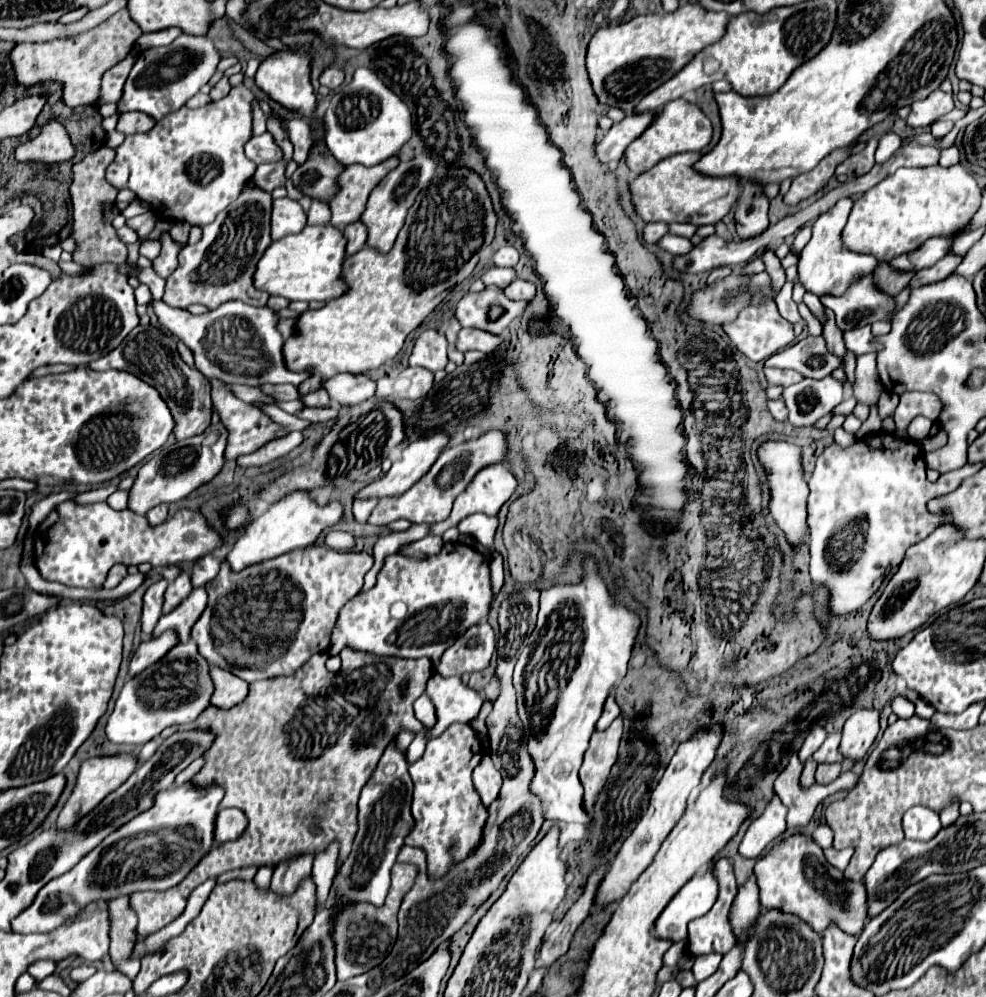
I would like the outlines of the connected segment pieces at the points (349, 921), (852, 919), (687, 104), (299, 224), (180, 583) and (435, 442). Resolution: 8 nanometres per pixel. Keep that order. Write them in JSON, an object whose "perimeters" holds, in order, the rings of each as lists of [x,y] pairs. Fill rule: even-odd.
{"perimeters":[[[[395,863],[391,877],[391,889],[389,895],[385,899],[383,907],[371,907],[369,903],[351,903],[349,907],[343,907],[337,921],[335,921],[335,929],[333,929],[333,937],[335,937],[335,957],[337,957],[337,979],[345,981],[349,977],[361,975],[369,969],[373,969],[375,965],[379,965],[389,949],[393,947],[395,939],[397,939],[397,913],[399,913],[399,905],[403,901],[403,895],[411,889],[411,885],[415,883],[419,869],[415,865],[409,863]]],[[[793,833],[771,847],[761,859],[757,859],[755,875],[761,889],[761,903],[767,909],[781,909],[799,915],[815,931],[823,931],[831,921],[835,921],[845,933],[860,935],[867,919],[867,892],[863,880],[843,881],[843,875],[825,863],[821,847],[803,833]],[[831,889],[837,900],[831,900]],[[842,895],[843,901],[839,901]],[[844,903],[844,904],[839,904]]],[[[675,99],[667,103],[659,113],[655,115],[655,121],[645,129],[643,135],[639,135],[625,151],[627,167],[633,173],[645,173],[661,159],[667,159],[677,153],[685,151],[699,151],[711,141],[711,121],[705,117],[705,113],[687,99]]],[[[275,199],[271,215],[271,237],[281,239],[291,233],[299,233],[307,225],[307,213],[295,199]]],[[[181,573],[173,583],[169,583],[167,591],[165,591],[165,603],[163,603],[163,613],[173,611],[189,593],[191,593],[191,581],[189,581],[189,573]]],[[[435,433],[431,437],[409,443],[403,449],[401,459],[397,459],[383,477],[363,487],[355,495],[355,499],[371,499],[371,497],[383,499],[383,497],[395,497],[399,493],[405,493],[429,471],[431,463],[439,457],[447,441],[449,439],[445,433]]]]}

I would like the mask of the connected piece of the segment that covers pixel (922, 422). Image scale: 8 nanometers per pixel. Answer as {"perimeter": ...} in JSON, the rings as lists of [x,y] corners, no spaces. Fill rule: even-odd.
{"perimeter":[[[915,417],[911,427],[907,429],[909,431],[909,439],[913,441],[919,441],[919,439],[925,439],[929,435],[929,429],[933,427],[933,421],[927,419],[927,417]]]}

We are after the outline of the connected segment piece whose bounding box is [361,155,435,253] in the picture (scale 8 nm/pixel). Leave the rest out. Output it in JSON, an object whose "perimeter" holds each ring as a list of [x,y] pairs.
{"perimeter":[[[419,155],[407,163],[399,163],[387,177],[371,191],[367,207],[361,215],[363,225],[367,227],[367,247],[377,249],[379,253],[389,253],[395,243],[399,229],[403,227],[407,209],[415,203],[415,197],[429,185],[435,173],[435,161],[429,155]]]}

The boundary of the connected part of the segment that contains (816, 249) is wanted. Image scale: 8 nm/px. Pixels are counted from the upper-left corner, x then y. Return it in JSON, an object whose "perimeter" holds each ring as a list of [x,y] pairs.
{"perimeter":[[[847,197],[837,201],[835,207],[823,213],[813,223],[813,237],[799,255],[799,283],[805,287],[805,291],[817,297],[843,295],[851,283],[855,283],[859,277],[871,275],[875,271],[875,265],[879,265],[879,261],[871,255],[857,255],[841,247],[841,231],[847,223],[851,207],[853,207],[853,201]]]}

